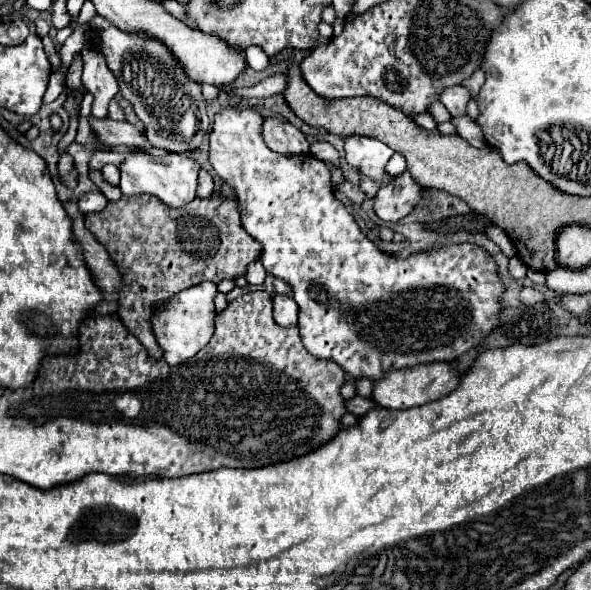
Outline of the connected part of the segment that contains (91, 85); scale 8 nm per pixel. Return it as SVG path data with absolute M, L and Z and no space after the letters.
M94 43L84 45L80 55L82 55L82 63L84 63L84 67L82 67L82 85L88 93L94 95L92 113L98 119L102 119L102 117L108 115L108 103L118 93L118 81L114 79L114 75L106 67L104 57L102 57L102 53L98 51L98 47Z

